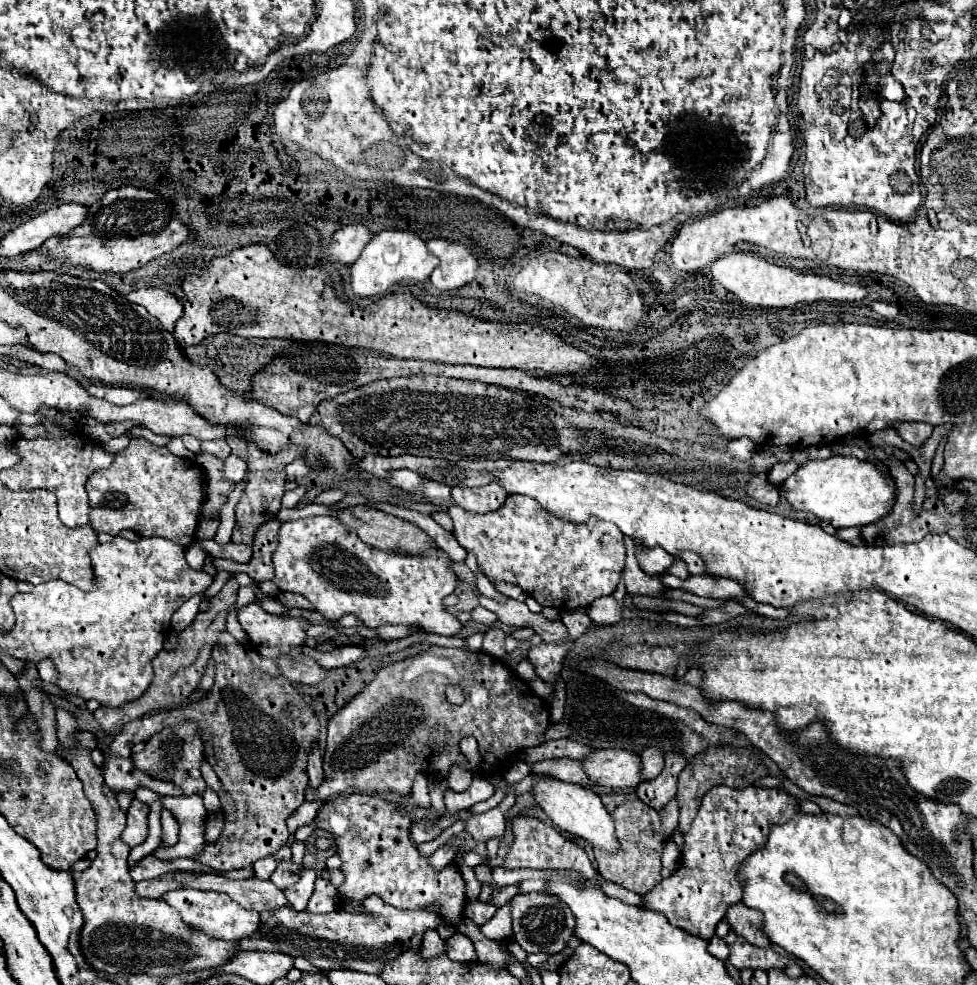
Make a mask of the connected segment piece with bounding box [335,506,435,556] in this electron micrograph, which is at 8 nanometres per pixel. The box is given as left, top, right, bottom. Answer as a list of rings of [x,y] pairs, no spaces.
[[[351,506],[351,508],[345,508],[345,510],[337,510],[335,518],[339,518],[351,532],[355,532],[369,546],[375,546],[375,548],[381,548],[381,550],[387,550],[387,552],[403,552],[403,554],[409,552],[409,554],[423,556],[427,550],[435,548],[433,540],[415,524],[401,520],[401,518],[395,518],[395,516],[389,516],[389,514],[375,510],[371,506]]]

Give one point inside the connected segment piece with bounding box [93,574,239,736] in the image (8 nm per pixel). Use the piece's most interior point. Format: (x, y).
(177, 672)

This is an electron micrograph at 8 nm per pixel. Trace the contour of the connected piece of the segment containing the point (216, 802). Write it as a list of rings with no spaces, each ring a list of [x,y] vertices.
[[[209,787],[206,788],[205,794],[203,794],[203,802],[208,812],[219,812],[221,809],[221,802],[218,794],[213,792]]]

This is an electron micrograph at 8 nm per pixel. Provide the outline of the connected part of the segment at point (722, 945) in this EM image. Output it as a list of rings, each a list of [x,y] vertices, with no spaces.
[[[716,935],[713,936],[713,941],[709,942],[708,950],[713,956],[720,960],[727,961],[729,949],[724,939],[721,939]]]

